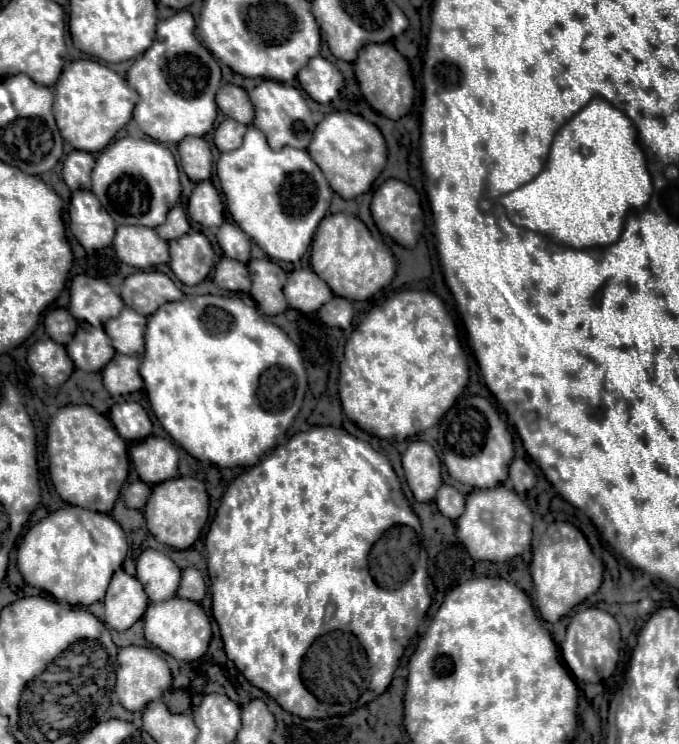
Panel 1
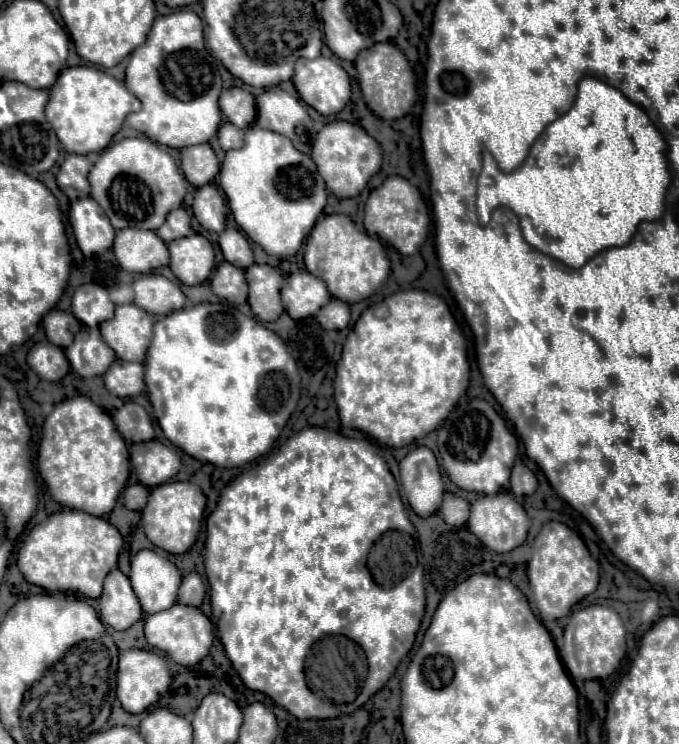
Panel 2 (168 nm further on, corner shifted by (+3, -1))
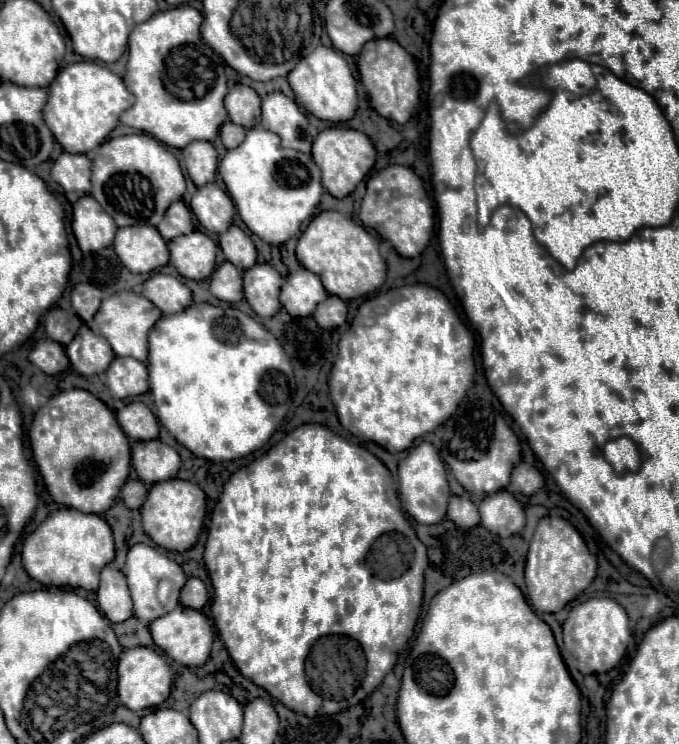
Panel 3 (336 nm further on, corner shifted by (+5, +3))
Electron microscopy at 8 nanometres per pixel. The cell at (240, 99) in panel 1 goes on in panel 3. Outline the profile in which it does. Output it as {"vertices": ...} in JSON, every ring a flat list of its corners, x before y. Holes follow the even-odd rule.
{"vertices":[[235,85,225,97,225,109,231,121,251,129,261,119,261,97,247,85]]}

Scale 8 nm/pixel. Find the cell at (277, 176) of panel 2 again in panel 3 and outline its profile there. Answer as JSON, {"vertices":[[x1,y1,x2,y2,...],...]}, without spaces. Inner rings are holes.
{"vertices":[[263,127,249,129,243,145,227,151,219,173,247,229,271,245,297,235,297,225,301,229,301,223,311,219,323,195,321,173,313,157,281,147,281,137]]}

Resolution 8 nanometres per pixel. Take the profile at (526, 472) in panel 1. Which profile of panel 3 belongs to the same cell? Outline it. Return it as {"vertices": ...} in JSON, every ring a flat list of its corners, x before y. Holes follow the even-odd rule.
{"vertices":[[519,463,513,469,511,475,511,485,507,491,517,493,517,495,533,495,543,487,543,475,529,463]]}

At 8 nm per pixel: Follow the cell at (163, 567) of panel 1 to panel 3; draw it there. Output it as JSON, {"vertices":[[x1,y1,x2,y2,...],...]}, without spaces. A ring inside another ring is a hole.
{"vertices":[[143,543,133,545,133,547,129,549,129,553,127,553,127,561,125,561,123,573,125,573,125,577,127,577,127,585,129,585,131,599,133,599,133,615,135,615,139,621,151,623,151,621,155,621,157,617,163,617,165,613,173,611,173,609,179,605,179,593,181,593,181,589,183,589,183,585,185,585,185,581,187,581,187,577,185,577,183,569,181,569,175,561,167,559,167,557,165,557,163,553,159,553,157,549,149,547,149,545,143,545],[161,579,169,579,169,581,173,583,173,591,171,591,167,603,161,603,161,601,157,599,157,585,159,585]]}

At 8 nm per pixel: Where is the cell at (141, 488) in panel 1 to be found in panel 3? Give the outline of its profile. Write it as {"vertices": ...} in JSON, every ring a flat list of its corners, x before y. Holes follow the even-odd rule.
{"vertices":[[127,481,121,489,121,499,129,509,139,509,147,497,147,485,141,481]]}

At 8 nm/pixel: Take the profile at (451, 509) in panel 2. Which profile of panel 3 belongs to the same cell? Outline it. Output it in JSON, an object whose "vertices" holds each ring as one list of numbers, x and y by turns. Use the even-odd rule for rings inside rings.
{"vertices":[[453,495,451,501,449,501,447,517,449,517,455,525,465,527,465,529,471,529,471,527,477,527,477,525,479,525,477,505,475,505,471,499,467,499,467,497,457,497,457,495]]}

